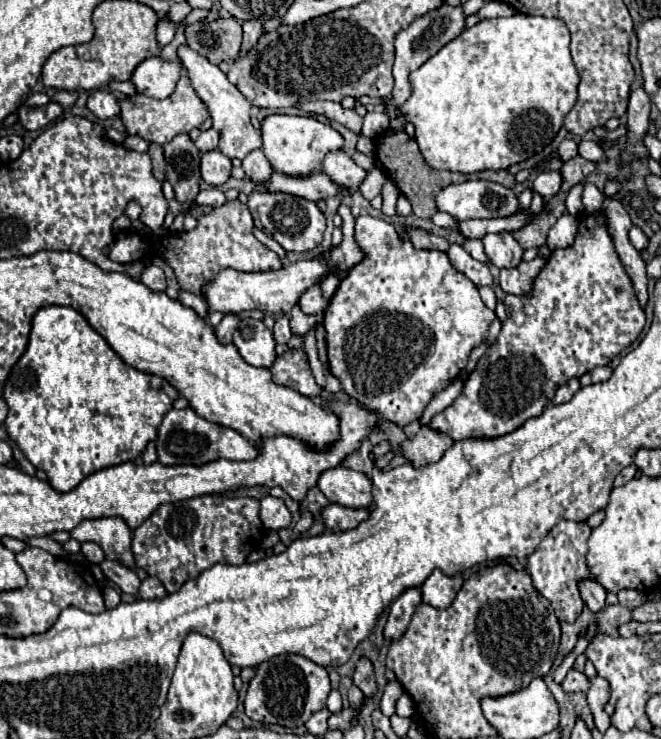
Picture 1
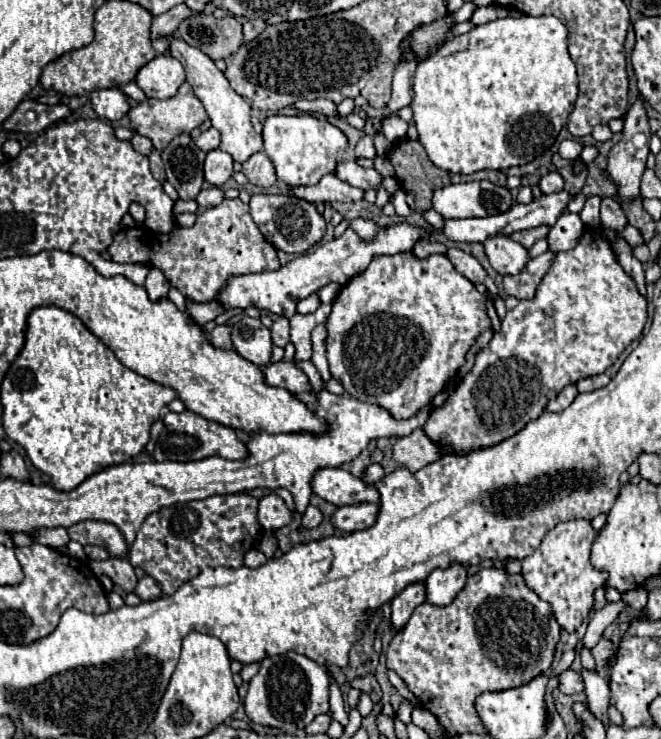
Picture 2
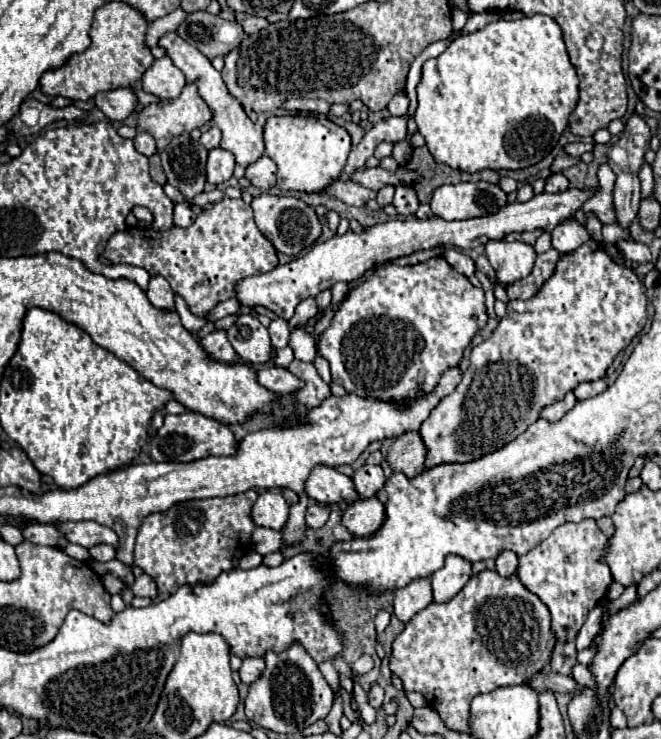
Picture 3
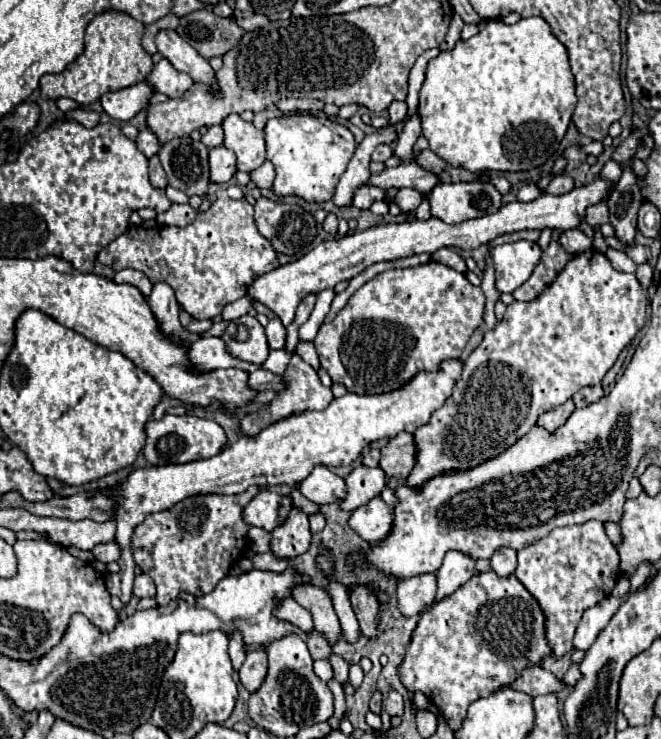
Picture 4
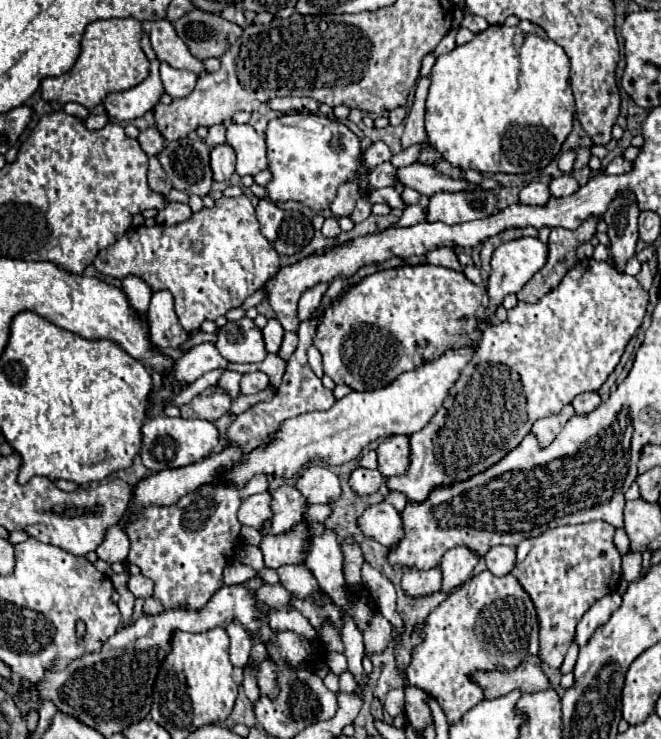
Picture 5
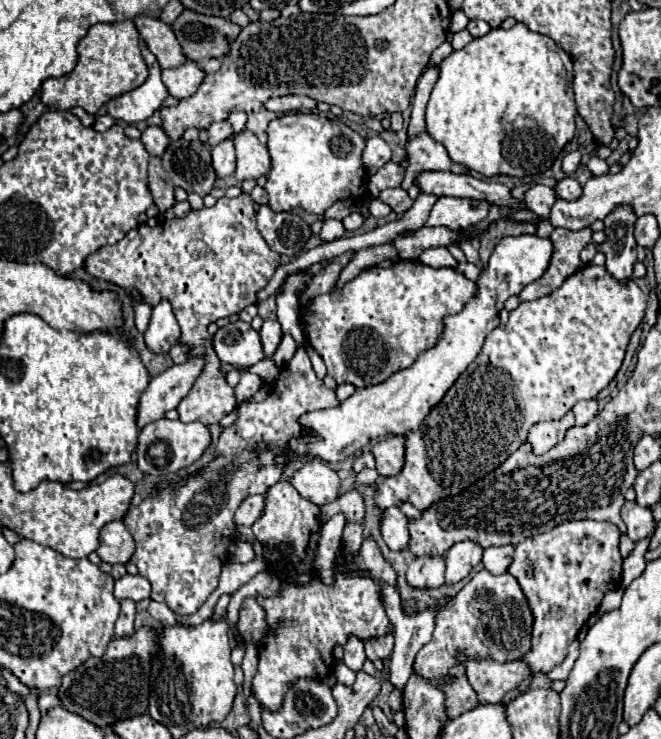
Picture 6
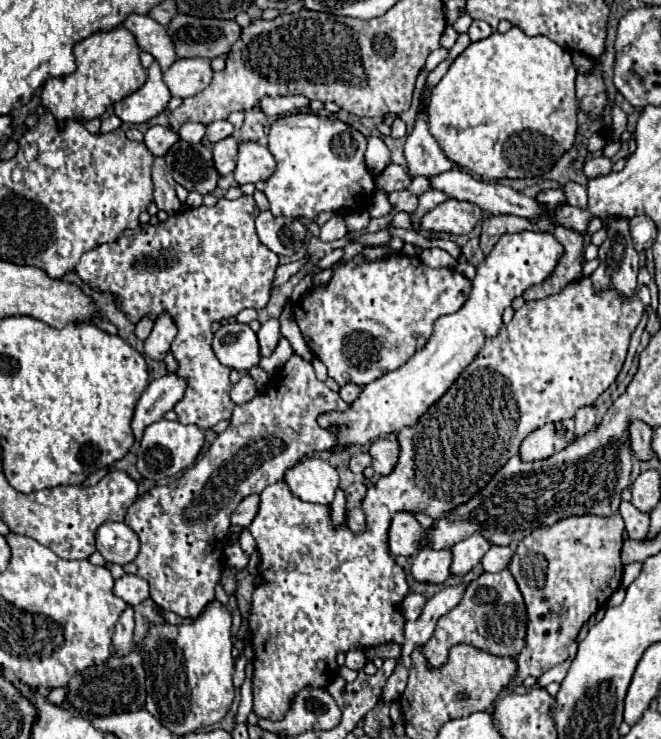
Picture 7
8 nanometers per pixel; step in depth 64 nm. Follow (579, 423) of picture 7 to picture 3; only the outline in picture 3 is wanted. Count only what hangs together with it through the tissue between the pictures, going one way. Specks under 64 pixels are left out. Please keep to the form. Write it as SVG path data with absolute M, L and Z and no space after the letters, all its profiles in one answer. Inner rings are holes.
M600 378L600 380L594 380L594 382L582 382L574 388L574 394L578 400L586 400L588 396L596 396L600 392L604 392L604 388L608 388L608 382L606 378Z

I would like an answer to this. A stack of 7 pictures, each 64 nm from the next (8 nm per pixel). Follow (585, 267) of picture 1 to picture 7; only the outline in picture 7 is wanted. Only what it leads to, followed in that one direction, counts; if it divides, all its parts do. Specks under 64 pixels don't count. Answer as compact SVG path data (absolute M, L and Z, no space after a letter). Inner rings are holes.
M584 276L584 278L578 278L578 280L570 282L564 290L560 290L554 296L548 296L548 298L542 298L542 300L532 300L532 302L526 302L522 308L518 308L514 312L512 322L502 326L500 332L494 338L486 340L486 344L480 350L480 354L468 364L468 368L448 388L448 392L442 396L442 400L432 404L428 408L428 412L418 420L416 426L408 426L408 428L400 430L400 434L398 434L400 460L398 460L394 472L388 474L388 476L380 476L378 482L372 488L368 488L366 498L362 502L362 508L364 508L364 514L366 514L366 530L362 534L352 534L346 524L340 526L340 528L334 528L332 522L330 522L330 506L320 506L320 504L310 504L310 502L300 500L298 496L292 494L292 490L288 488L288 484L284 480L264 488L264 492L260 494L260 510L258 510L254 522L248 528L252 532L252 536L254 536L254 540L256 540L258 550L260 550L258 576L262 578L262 584L258 588L254 588L254 594L252 594L252 616L250 616L250 622L248 622L250 630L252 630L252 646L254 646L254 712L258 716L280 720L288 712L290 700L300 688L304 688L304 686L326 688L338 674L338 664L336 664L336 654L338 652L348 652L354 646L360 646L360 648L378 646L378 644L384 644L384 642L400 644L400 636L404 636L404 632L400 632L400 628L404 626L404 616L400 612L400 602L404 600L404 596L410 594L410 588L408 588L404 570L392 560L392 556L388 552L386 536L388 536L388 524L392 520L392 512L398 512L398 510L422 512L422 514L428 514L430 518L440 518L440 516L448 514L452 508L456 508L456 504L462 504L464 500L470 500L470 496L474 492L484 488L484 484L518 452L522 440L532 430L544 426L546 422L560 422L564 418L572 418L576 414L576 408L580 408L580 404L594 404L594 400L604 390L608 390L608 386L620 374L620 368L622 368L624 358L626 358L630 336L632 336L634 328L638 326L642 314L644 314L644 304L640 302L638 294L632 294L630 298L626 298L614 288L596 292L594 286L592 286L590 276Z

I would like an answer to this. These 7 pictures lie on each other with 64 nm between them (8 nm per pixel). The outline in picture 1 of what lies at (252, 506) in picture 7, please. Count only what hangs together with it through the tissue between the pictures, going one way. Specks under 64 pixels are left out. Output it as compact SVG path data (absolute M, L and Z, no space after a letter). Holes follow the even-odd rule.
M264 496L264 498L260 498L260 520L262 520L264 528L280 530L280 528L290 526L292 516L280 498Z

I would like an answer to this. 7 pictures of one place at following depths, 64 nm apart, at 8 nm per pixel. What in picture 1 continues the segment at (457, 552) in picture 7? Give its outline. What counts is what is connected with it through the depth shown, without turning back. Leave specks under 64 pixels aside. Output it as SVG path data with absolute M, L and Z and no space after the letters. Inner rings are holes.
M434 570L426 582L420 586L422 590L422 602L430 604L434 608L448 608L452 600L456 598L458 590L462 588L464 580L460 574L456 576L446 576L440 570Z

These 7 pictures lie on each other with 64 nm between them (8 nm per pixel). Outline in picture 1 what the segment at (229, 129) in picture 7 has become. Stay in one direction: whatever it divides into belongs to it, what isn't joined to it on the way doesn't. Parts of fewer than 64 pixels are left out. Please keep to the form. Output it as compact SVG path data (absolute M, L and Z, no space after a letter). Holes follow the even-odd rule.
M210 128L210 130L202 132L202 134L200 134L200 138L198 138L194 144L196 144L196 148L198 148L200 152L214 150L214 148L218 146L218 132L216 132L214 128Z

